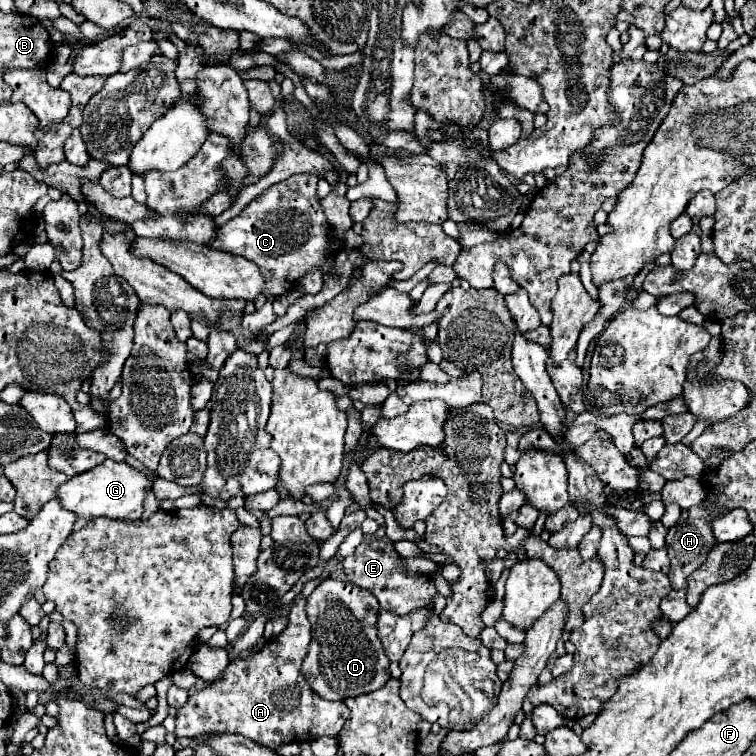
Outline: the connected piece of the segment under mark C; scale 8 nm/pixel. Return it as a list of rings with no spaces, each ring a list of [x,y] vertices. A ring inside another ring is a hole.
[[[293,174],[273,184],[221,226],[207,246],[255,262],[267,280],[265,296],[283,294],[285,288],[295,286],[315,266],[325,266],[325,272],[331,272],[335,252],[329,246],[331,228],[315,196],[317,182],[315,174]]]

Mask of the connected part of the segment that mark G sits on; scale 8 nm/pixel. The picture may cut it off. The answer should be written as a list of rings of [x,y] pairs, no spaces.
[[[107,458],[99,466],[87,470],[85,474],[69,478],[65,484],[61,484],[57,496],[67,506],[67,510],[73,510],[75,514],[79,514],[79,518],[91,520],[97,516],[109,516],[109,518],[139,520],[143,512],[143,500],[151,488],[153,480],[149,478],[149,474],[129,466],[127,462],[113,462]]]

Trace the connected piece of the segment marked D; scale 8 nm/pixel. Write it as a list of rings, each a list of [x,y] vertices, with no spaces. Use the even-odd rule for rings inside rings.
[[[323,580],[307,598],[307,618],[313,626],[313,640],[309,654],[303,662],[303,674],[307,674],[313,690],[325,700],[345,700],[349,696],[367,694],[387,684],[389,658],[377,638],[375,620],[379,604],[373,594],[353,586],[351,582]]]

